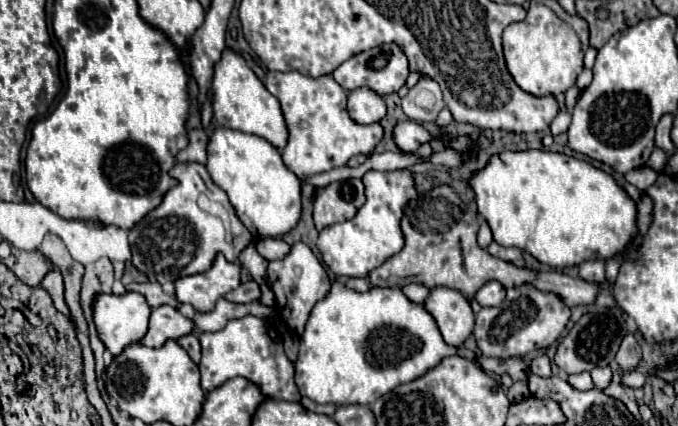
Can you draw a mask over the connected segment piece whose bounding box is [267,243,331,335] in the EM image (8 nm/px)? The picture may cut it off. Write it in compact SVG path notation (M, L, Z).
M295 243L283 259L269 261L269 265L267 265L267 283L275 293L279 315L283 317L283 321L297 335L301 335L313 305L319 299L323 299L329 293L329 287L331 287L331 281L329 281L329 275L325 271L325 267L315 257L315 253L309 249L309 245L305 245L305 243Z

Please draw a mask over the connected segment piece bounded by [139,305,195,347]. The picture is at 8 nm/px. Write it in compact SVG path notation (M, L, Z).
M159 305L151 311L149 329L139 343L145 347L159 347L161 343L165 343L165 339L179 339L193 329L193 321L183 317L177 309L169 305Z

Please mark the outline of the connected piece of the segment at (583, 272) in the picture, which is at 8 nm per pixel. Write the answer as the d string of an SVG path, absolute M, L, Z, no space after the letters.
M591 259L591 261L583 261L579 265L579 275L583 279L589 279L589 281L603 281L605 279L605 263L603 259Z

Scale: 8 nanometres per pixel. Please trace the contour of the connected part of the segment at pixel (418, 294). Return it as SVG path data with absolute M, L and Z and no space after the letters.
M415 283L413 285L403 285L401 291L411 303L423 303L427 299L427 295L429 295L427 287L421 287L421 285L415 285Z

